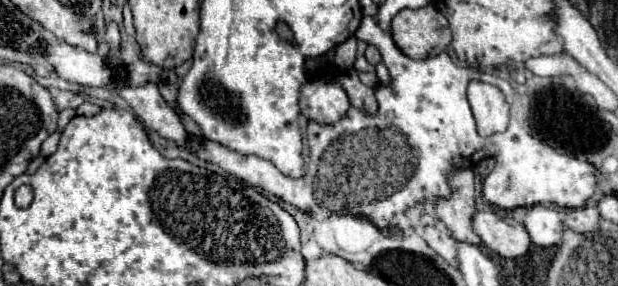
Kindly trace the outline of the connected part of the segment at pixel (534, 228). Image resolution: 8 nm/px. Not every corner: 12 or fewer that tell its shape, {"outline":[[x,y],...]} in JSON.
{"outline":[[548,206],[526,210],[524,226],[536,246],[558,246],[566,230]]}

